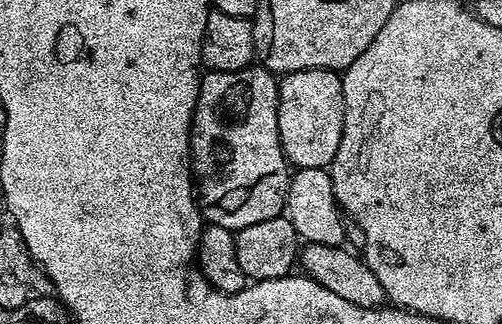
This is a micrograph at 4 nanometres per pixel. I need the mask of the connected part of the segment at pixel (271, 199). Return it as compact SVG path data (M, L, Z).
M249 66L242 70L229 72L205 71L200 78L200 89L192 115L192 175L195 177L194 188L198 193L200 211L208 224L217 224L223 228L239 230L246 226L254 226L254 222L266 222L270 218L281 215L285 211L288 199L288 181L290 179L290 165L284 158L284 151L280 145L278 134L278 102L280 90L278 80L273 73L263 66Z

